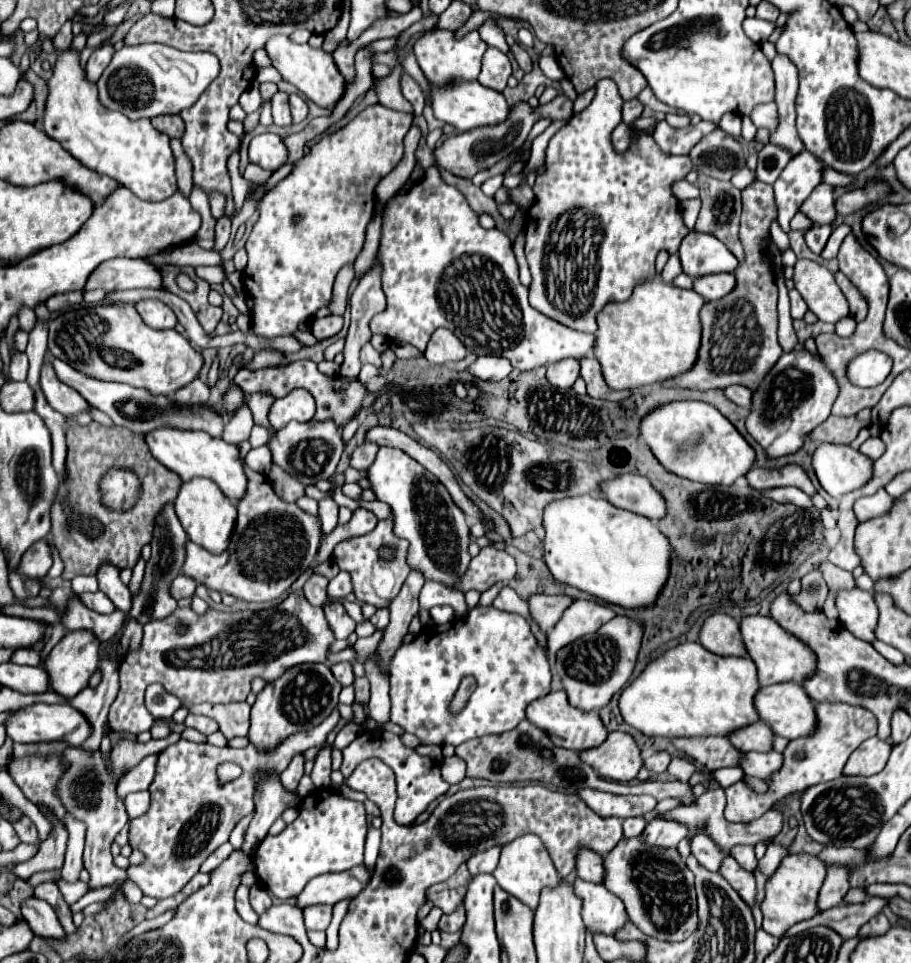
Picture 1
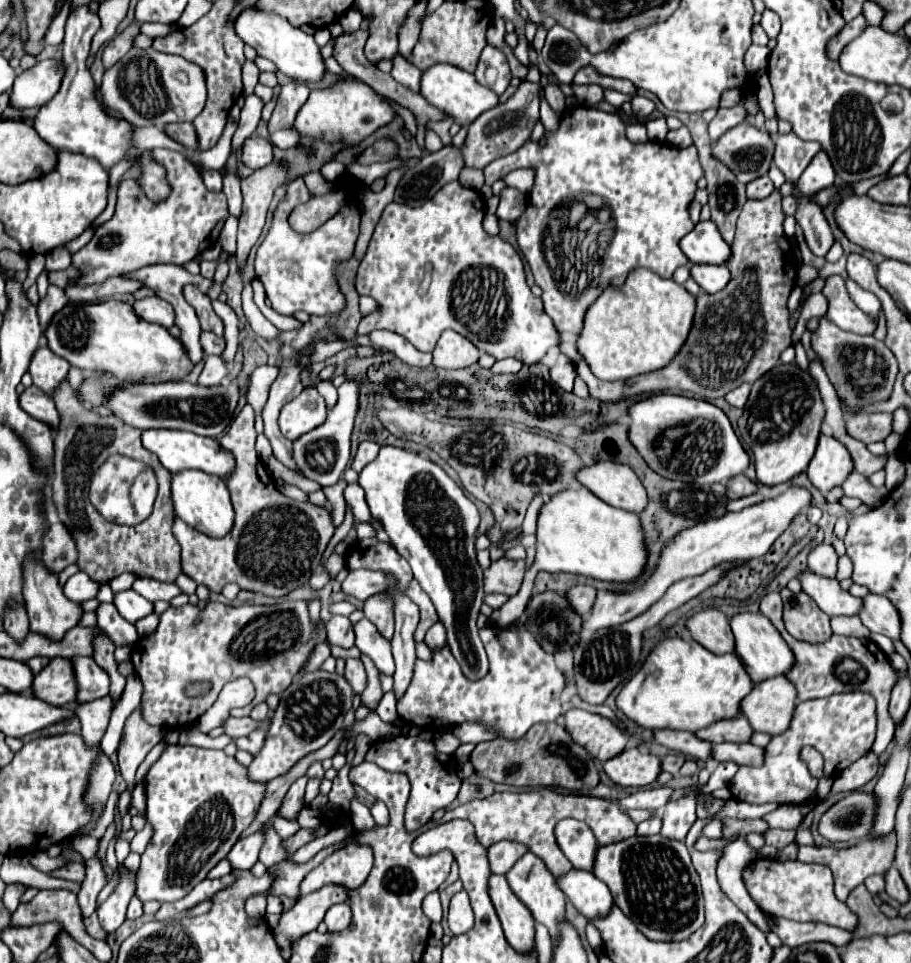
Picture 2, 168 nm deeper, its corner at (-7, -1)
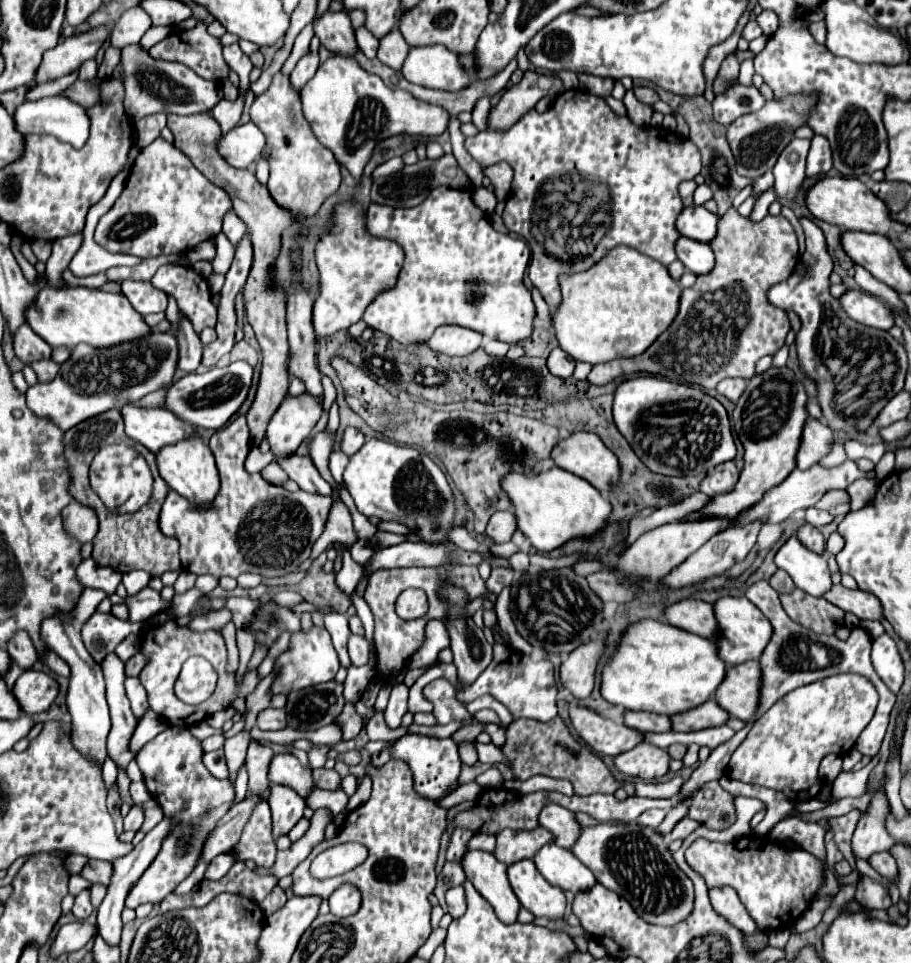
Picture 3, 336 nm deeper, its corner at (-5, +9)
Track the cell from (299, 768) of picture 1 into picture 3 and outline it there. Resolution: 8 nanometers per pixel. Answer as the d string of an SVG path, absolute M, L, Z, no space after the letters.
M277 784L271 788L269 806L273 814L273 836L287 834L303 816L305 798L299 796L293 788Z

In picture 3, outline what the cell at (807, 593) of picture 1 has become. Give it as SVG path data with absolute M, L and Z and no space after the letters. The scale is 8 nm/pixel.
M803 590L781 594L781 606L793 622L805 626L817 634L835 634L843 626L843 610L825 598L813 598Z

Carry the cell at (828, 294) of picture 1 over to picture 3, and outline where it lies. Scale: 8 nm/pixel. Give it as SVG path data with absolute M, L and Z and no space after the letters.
M847 290L839 298L839 302L847 312L847 316L863 326L871 326L879 330L889 330L893 326L891 308L873 294L867 294L863 290Z

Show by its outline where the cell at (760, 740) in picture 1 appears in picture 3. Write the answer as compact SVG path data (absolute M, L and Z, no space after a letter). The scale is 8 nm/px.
M715 698L711 702L705 702L705 706L699 706L697 710L687 710L687 714L675 714L671 716L673 730L677 732L693 732L693 730L705 730L723 726L729 720L729 712L717 706Z

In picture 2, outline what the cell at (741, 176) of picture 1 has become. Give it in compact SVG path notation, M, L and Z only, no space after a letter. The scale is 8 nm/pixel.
M761 176L761 178L757 178L757 180L753 180L753 182L749 182L747 184L747 198L749 200L763 200L763 198L767 198L771 192L773 192L775 188L773 188L773 182L767 178L767 176Z

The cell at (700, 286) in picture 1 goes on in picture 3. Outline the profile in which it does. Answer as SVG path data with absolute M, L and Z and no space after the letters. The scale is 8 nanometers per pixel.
M681 236L677 240L675 250L677 250L677 258L685 264L685 268L697 276L709 274L715 266L715 254L713 254L713 248L709 244L693 242L691 238Z

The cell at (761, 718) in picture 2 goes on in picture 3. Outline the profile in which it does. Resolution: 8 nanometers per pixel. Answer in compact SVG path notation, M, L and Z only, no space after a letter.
M743 662L741 666L729 668L725 682L719 686L715 700L725 708L733 718L751 720L759 710L761 702L761 666L759 662Z

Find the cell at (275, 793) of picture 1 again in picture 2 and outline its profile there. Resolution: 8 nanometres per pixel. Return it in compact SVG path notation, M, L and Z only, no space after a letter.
M263 830L245 840L239 840L227 854L231 870L249 870L257 862L261 844L263 844Z

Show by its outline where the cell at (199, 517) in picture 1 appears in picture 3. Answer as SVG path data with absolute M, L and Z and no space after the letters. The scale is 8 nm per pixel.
M189 438L189 442L181 442L177 446L165 446L165 450L157 454L157 466L161 478L169 484L169 488L181 494L191 504L207 506L219 494L219 472L215 466L215 458L201 438Z

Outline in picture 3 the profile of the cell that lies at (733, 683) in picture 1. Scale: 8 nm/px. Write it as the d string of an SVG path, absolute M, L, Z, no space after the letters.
M641 620L627 628L617 652L613 654L609 664L603 668L601 696L611 704L623 706L625 710L647 710L655 714L673 716L673 714L681 714L705 704L725 680L727 668L729 666L719 656L719 646L715 640L707 640L703 636L683 632L677 626L663 624L657 620Z

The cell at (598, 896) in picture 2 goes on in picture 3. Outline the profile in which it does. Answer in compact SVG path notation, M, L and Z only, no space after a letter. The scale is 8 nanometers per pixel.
M545 844L533 858L537 870L547 878L553 886L561 890L569 890L573 894L589 892L597 880L593 872L571 854L571 850L559 848L555 844Z

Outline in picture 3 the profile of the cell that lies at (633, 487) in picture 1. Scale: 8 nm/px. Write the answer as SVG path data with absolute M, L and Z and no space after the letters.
M591 432L571 434L567 440L557 444L551 458L559 468L563 468L563 470L567 470L567 472L571 472L575 476L585 478L587 482L591 482L603 494L607 494L621 478L621 466L619 466L617 456L601 442L601 438L597 438L597 434L591 434Z

